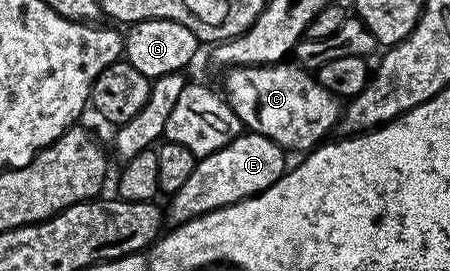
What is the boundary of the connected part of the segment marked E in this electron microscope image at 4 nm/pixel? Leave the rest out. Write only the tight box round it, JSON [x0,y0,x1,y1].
[168,133,288,225]

